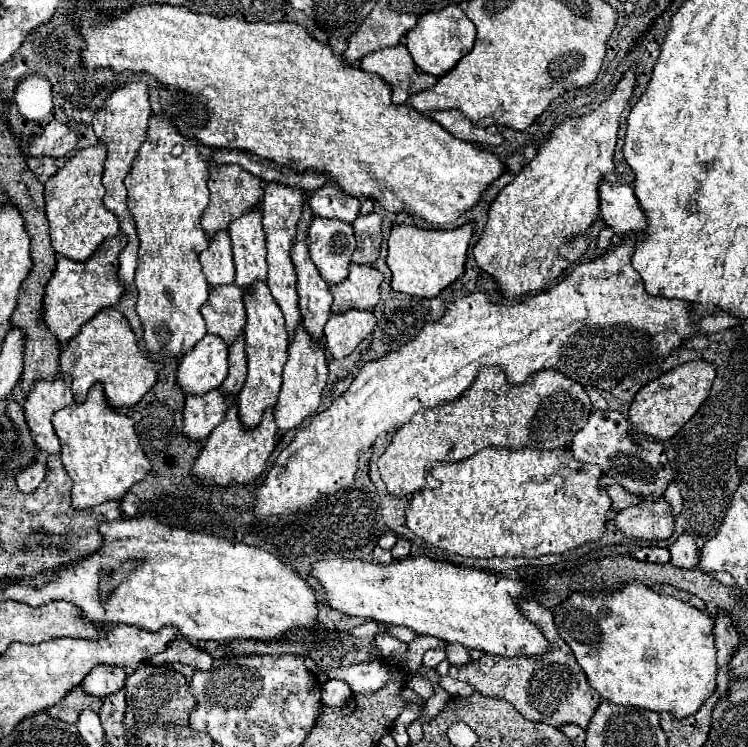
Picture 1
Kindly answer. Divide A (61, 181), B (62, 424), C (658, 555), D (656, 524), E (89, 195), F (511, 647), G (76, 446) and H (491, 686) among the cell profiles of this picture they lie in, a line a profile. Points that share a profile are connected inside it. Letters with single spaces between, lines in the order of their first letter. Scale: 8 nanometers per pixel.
A E
B G
C
D
F
H

